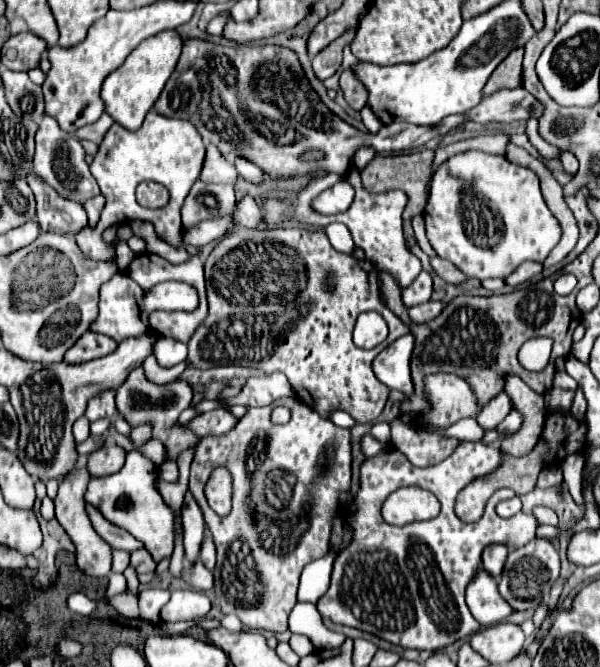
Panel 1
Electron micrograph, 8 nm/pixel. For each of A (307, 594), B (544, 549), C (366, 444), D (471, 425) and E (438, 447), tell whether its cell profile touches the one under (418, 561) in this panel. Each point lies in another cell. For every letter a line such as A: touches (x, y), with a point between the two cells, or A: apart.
A: touches (330, 579)
B: touches (522, 545)
C: touches (377, 453)
D: touches (471, 440)
E: touches (428, 465)

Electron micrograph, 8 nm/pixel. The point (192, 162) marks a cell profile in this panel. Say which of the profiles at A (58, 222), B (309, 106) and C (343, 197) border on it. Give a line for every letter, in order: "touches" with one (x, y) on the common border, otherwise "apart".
A: touches (79, 229)
B: touches (182, 119)
C: apart

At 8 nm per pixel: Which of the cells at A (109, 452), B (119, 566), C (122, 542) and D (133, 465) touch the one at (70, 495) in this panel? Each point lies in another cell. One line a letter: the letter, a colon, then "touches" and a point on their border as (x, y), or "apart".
A: touches (86, 468)
B: touches (112, 560)
C: touches (94, 529)
D: touches (86, 489)

